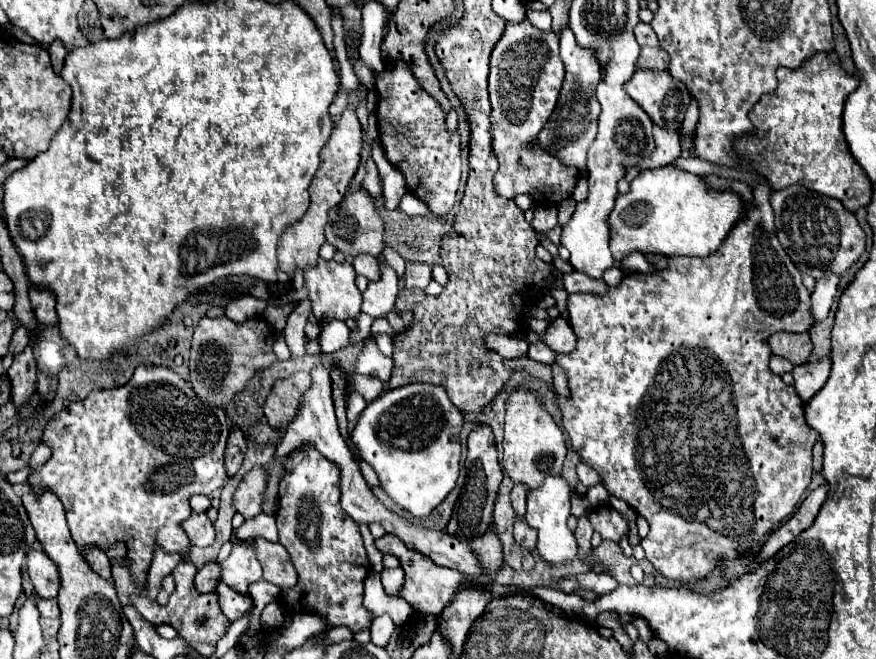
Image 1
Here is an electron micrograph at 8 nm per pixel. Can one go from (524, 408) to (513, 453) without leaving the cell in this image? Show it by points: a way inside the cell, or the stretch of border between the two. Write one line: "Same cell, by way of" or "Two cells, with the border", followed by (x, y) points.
Same cell, by way of (527, 432)

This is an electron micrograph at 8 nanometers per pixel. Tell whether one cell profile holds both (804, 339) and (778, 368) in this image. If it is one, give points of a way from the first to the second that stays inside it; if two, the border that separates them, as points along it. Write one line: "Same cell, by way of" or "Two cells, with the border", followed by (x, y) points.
Two cells, with the border (773, 355), (778, 355), (790, 360), (790, 362), (794, 366)

